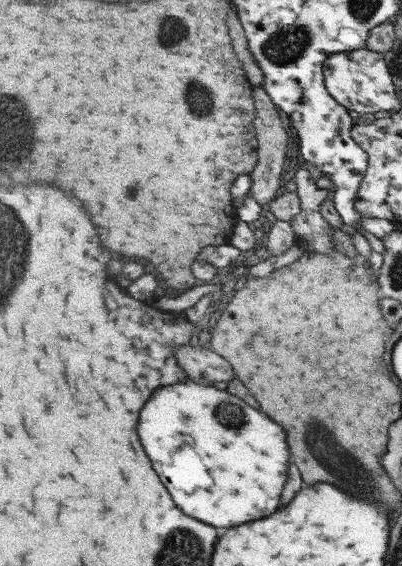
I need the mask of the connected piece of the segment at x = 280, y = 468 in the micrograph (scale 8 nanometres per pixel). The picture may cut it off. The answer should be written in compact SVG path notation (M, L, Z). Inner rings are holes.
M193 380L161 386L161 390L153 394L141 412L139 434L149 450L149 456L153 458L153 464L157 466L157 472L161 478L165 478L169 490L173 490L177 504L193 518L201 518L215 528L231 528L265 518L279 510L285 484L289 482L291 452L287 444L287 432L281 424L247 404L243 398L215 386L207 386L206 383L197 384ZM237 416L241 416L239 424L233 420Z

